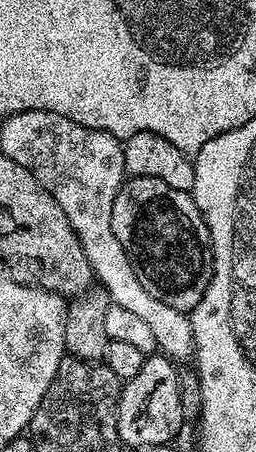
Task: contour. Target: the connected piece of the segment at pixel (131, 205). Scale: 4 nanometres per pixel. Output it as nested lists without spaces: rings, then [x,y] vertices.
[[[130,177],[122,182],[115,196],[115,204],[111,208],[111,228],[115,228],[119,244],[123,244],[132,260],[139,284],[143,284],[155,300],[163,300],[163,304],[182,312],[192,312],[199,300],[203,300],[213,275],[213,251],[209,229],[190,191],[171,188],[171,184],[163,184],[163,180]]]

